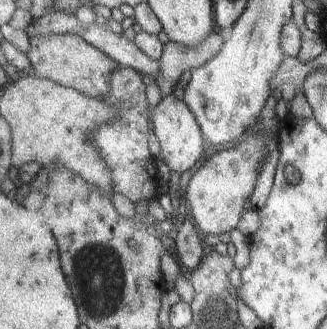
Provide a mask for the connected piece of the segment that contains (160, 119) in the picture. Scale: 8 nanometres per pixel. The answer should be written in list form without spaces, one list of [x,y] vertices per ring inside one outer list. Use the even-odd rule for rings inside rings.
[[[170,94],[163,97],[154,109],[153,115],[155,125],[153,129],[160,139],[164,161],[171,169],[180,174],[186,173],[188,169],[194,169],[200,163],[200,159],[204,157],[204,152],[206,153],[204,139],[207,139],[194,111],[190,109],[184,99],[178,99],[175,94]]]

